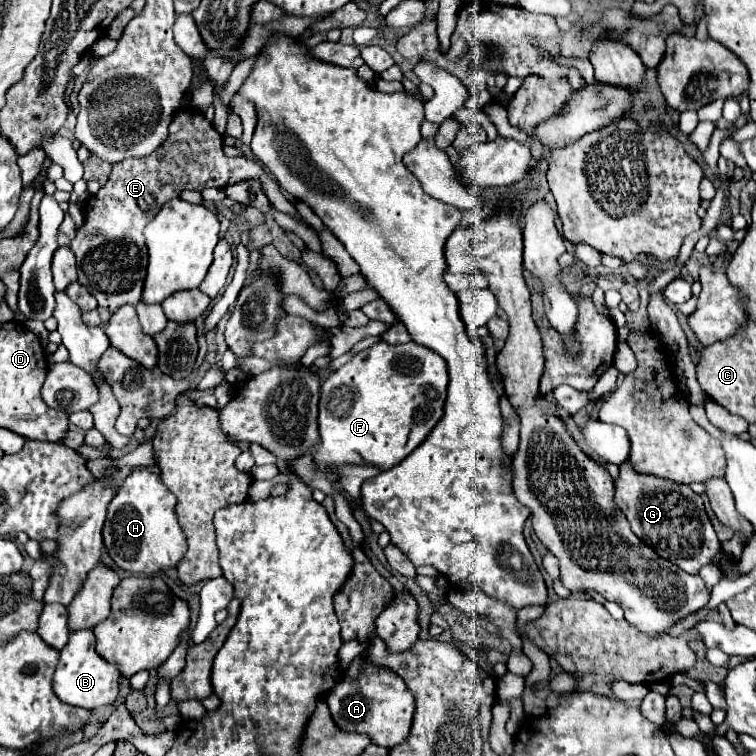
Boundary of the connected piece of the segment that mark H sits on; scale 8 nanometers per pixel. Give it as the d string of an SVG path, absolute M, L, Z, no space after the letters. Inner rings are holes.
M133 469L107 507L103 539L111 559L125 571L145 575L175 567L187 551L187 539L179 527L175 505L175 495L161 483L159 475L149 469Z

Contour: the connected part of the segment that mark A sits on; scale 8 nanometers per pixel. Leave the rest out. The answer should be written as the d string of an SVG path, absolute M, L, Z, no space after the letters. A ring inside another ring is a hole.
M365 661L359 677L343 677L327 695L327 705L331 717L341 731L363 733L371 737L373 745L391 749L395 743L401 743L409 733L409 723L413 715L413 695L405 687L403 679L387 667Z

